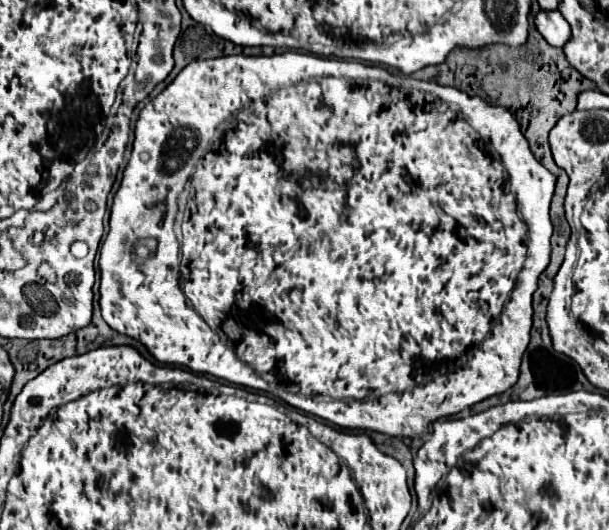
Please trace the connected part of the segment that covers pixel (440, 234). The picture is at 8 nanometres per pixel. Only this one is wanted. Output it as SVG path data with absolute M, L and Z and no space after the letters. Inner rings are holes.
M288 50L281 53L275 53L271 56L261 55L261 57L245 57L245 55L229 55L229 57L219 57L219 59L201 59L201 61L193 61L189 63L177 77L175 81L163 91L159 93L155 99L149 99L147 103L143 103L143 109L141 109L141 115L139 115L139 121L135 125L135 143L133 143L133 151L131 151L131 159L123 171L123 181L121 181L121 187L119 191L115 193L115 199L113 199L113 207L111 207L111 215L109 215L109 233L107 233L107 239L105 243L101 245L101 251L99 251L99 277L101 277L101 287L99 287L99 293L101 293L101 315L103 319L107 321L107 325L111 329L115 329L117 333L123 333L127 337L133 337L137 339L139 343L145 345L145 349L159 361L159 363L165 363L165 365L183 365L195 373L205 373L205 375L213 375L217 379L225 379L229 383L235 383L235 385L243 385L243 387L251 387L251 389L257 389L257 391L267 391L267 393L273 393L275 397L283 399L285 403L289 403L291 407L295 409L301 409L309 415L315 415L315 417L321 417L341 429L363 429L369 431L377 431L377 433L383 433L383 435L389 435L389 437L421 437L423 433L427 433L429 425L441 417L451 417L451 415L457 415L461 413L463 409L487 399L487 397L493 397L493 395L501 395L503 391L511 389L515 383L517 383L517 377L519 377L519 365L521 365L521 357L529 345L529 331L531 331L531 315L533 315L533 307L531 307L531 299L533 299L533 293L537 289L537 279L539 275L543 273L543 269L549 265L549 239L551 239L551 233L553 233L553 227L551 227L551 221L549 221L549 203L551 203L551 197L553 197L553 189L555 189L555 177L541 165L537 163L537 159L533 157L531 149L529 149L529 143L527 139L523 137L521 129L519 129L519 123L517 119L505 109L505 107L497 107L497 105L489 105L485 103L481 97L469 97L467 93L455 89L455 87L443 87L443 85L437 85L437 83L431 83L431 81L415 81L411 77L397 77L397 83L401 85L395 85L395 74L390 73L387 69L377 65L363 65L363 63L357 63L357 61L341 61L341 59L325 59L325 57L317 57L317 55L309 55L309 53L299 53L299 51ZM189 175L191 175L191 185L195 189L195 195L193 195L193 201L195 201L195 209L187 213L187 217L183 219L183 241L181 241L181 271L185 273L187 271L187 279L181 281L181 287L179 287L179 243L175 239L175 231L173 231L173 223L175 223L175 215L177 215L177 195L183 191L185 183L189 181ZM457 359L461 359L457 371L453 371L453 375L441 375L441 373L447 373L455 363Z

